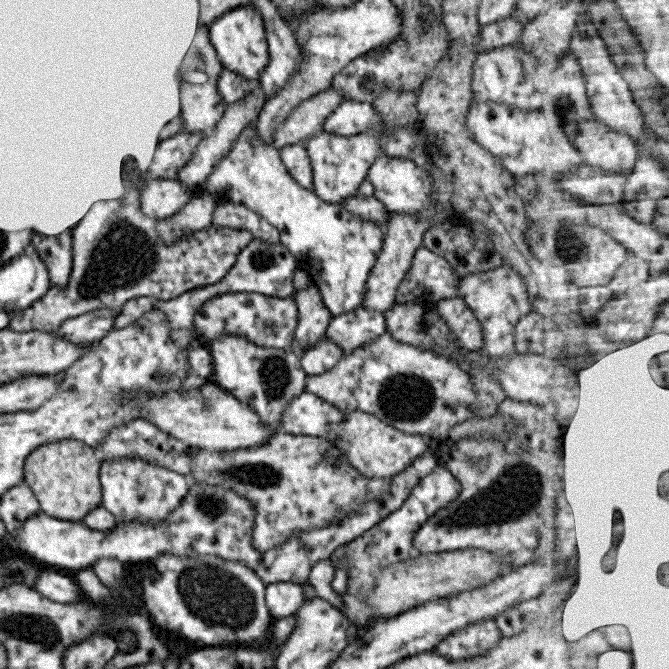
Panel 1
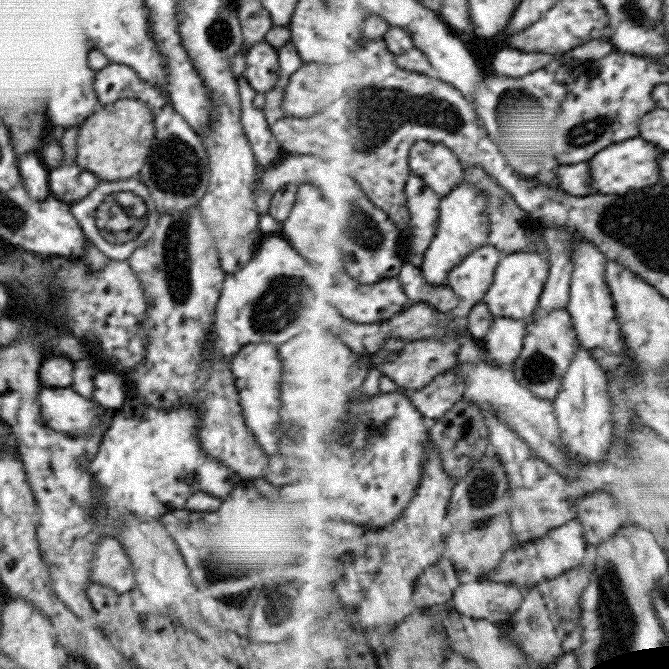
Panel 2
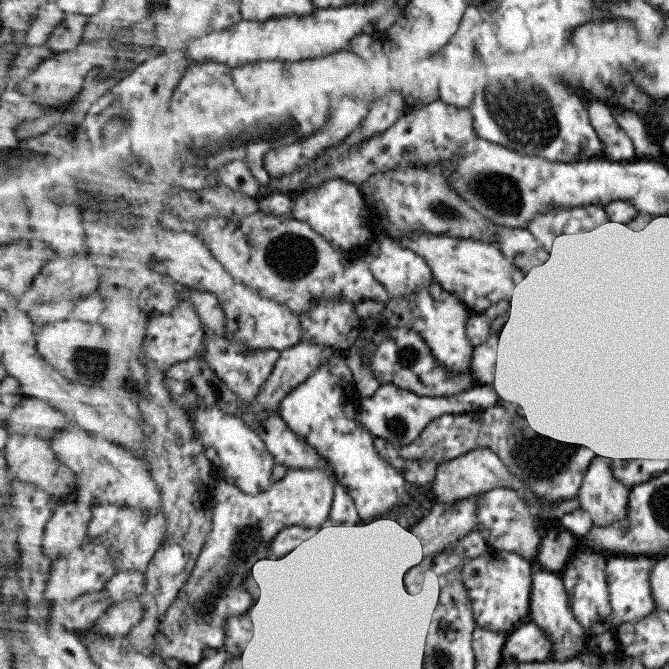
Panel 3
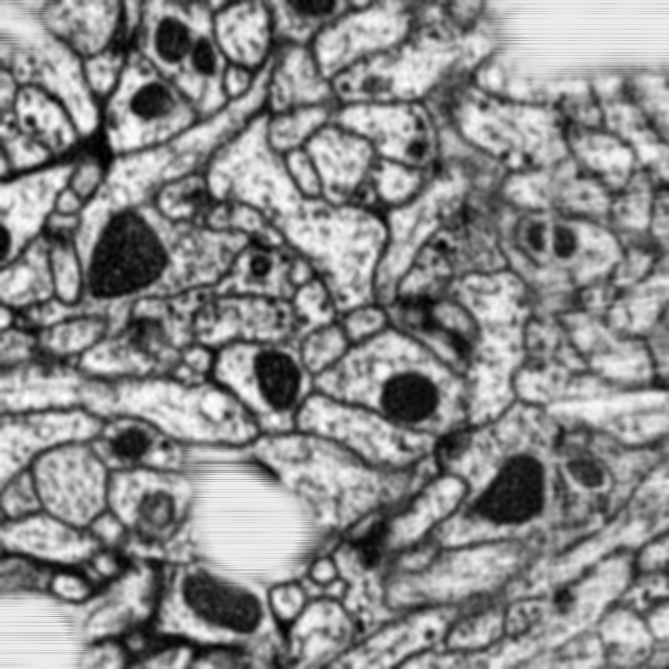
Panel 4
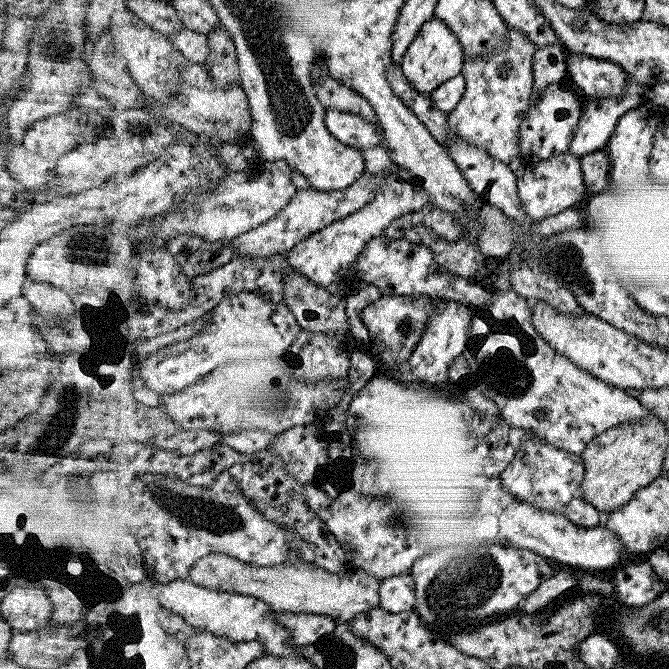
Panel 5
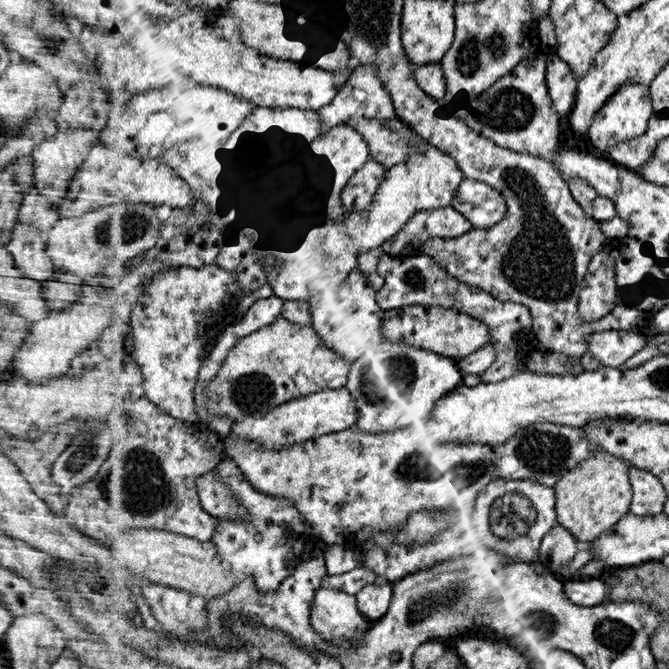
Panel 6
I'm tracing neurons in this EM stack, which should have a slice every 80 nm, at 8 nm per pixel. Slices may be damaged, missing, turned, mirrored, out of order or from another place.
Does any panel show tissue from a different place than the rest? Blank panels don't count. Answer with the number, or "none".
none

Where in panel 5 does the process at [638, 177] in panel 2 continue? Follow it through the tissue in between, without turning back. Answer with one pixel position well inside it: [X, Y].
[436, 55]

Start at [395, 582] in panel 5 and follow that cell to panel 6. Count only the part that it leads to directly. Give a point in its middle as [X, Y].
[373, 601]

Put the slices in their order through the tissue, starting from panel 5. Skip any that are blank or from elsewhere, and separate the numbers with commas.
5, 3, 1, 4, 6, 2

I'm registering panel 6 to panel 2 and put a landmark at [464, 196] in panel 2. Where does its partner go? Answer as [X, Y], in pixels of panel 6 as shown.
[435, 183]

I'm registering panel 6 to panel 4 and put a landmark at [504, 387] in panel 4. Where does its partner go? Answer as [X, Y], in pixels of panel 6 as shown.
[160, 381]

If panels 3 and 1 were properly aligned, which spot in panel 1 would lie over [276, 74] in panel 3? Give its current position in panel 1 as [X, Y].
[443, 579]

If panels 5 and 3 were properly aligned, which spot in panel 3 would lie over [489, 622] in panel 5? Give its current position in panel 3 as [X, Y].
[559, 86]

